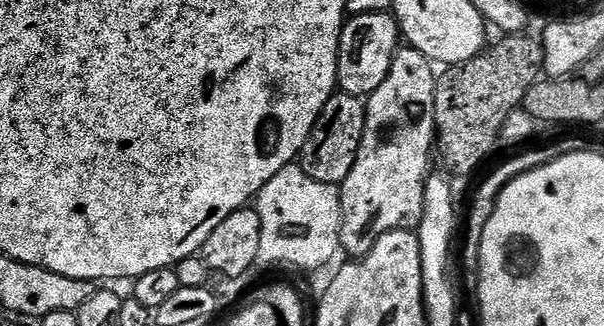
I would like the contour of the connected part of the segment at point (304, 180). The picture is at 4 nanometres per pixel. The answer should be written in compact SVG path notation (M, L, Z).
M294 163L283 167L275 179L271 179L258 191L255 198L255 208L259 219L261 220L261 238L259 239L259 255L257 256L257 265L290 265L293 269L321 269L336 253L342 252L341 247L341 190L338 186L319 183L319 179L311 179L300 167L300 164Z

